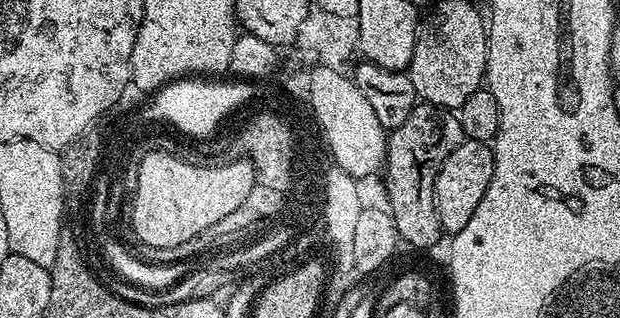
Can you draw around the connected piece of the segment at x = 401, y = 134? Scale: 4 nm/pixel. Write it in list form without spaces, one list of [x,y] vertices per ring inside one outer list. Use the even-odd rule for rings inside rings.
[[[424,101],[418,102],[416,107],[411,109],[411,117],[399,125],[399,129],[388,132],[385,144],[385,195],[389,198],[387,210],[392,215],[397,230],[398,240],[402,244],[410,243],[413,247],[426,247],[433,249],[435,241],[443,238],[439,213],[435,205],[435,181],[443,161],[451,157],[451,153],[465,139],[463,129],[459,125],[456,114],[444,107],[436,107]]]

